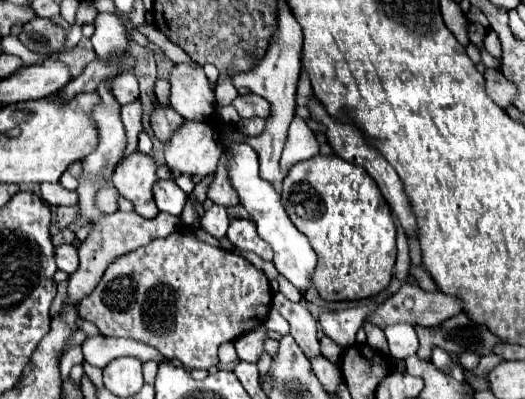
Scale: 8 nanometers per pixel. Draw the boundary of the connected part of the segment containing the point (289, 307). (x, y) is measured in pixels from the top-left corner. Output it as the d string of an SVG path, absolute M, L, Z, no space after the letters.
M276 292L274 300L272 300L272 308L276 308L288 320L290 334L294 336L298 346L304 350L308 360L322 356L320 342L316 338L316 320L302 304L294 304L284 294Z

